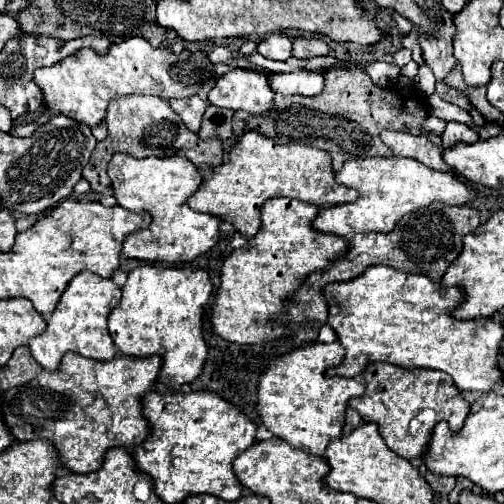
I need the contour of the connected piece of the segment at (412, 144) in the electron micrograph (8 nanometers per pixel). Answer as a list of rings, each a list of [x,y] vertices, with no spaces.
[[[385,130],[381,132],[381,142],[385,142],[395,156],[409,156],[433,170],[443,170],[443,172],[453,172],[449,164],[441,158],[441,148],[435,146],[427,136],[421,134],[409,134],[409,132],[391,132]]]

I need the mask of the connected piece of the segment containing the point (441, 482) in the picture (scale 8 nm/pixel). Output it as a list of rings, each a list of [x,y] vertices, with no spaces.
[[[427,472],[425,474],[425,480],[433,486],[433,490],[435,492],[439,492],[439,494],[449,494],[453,488],[455,488],[455,476],[437,476],[437,474],[433,474],[433,472]]]

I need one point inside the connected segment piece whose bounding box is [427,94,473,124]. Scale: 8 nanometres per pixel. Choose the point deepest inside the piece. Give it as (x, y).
(437, 107)

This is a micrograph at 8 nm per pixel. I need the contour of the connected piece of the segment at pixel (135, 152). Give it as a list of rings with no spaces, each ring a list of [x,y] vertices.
[[[121,96],[111,100],[107,108],[107,128],[109,136],[99,142],[91,154],[89,164],[83,168],[83,178],[91,184],[95,192],[105,192],[111,188],[111,180],[107,176],[107,164],[117,152],[129,152],[129,156],[135,158],[147,158],[147,156],[185,156],[193,160],[197,166],[209,164],[209,166],[219,166],[223,158],[223,148],[221,140],[211,138],[211,140],[201,140],[195,132],[191,132],[179,114],[175,114],[169,106],[167,100],[157,98],[157,96]]]

